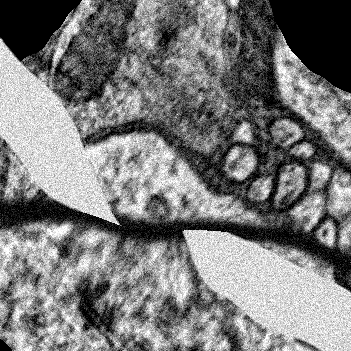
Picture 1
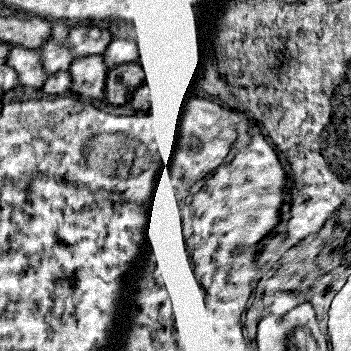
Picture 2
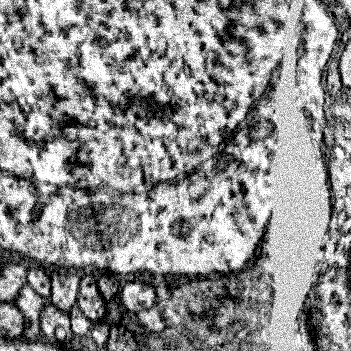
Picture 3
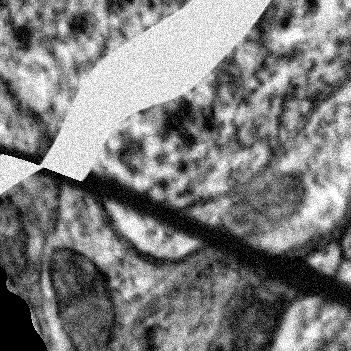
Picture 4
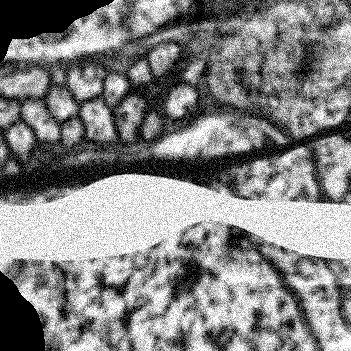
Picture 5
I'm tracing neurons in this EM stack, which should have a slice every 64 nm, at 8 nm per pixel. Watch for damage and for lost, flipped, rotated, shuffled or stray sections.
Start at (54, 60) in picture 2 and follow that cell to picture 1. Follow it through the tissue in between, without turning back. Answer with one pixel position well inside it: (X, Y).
(350, 230)

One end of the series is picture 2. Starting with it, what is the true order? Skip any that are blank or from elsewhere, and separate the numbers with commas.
2, 5, 3, 1, 4

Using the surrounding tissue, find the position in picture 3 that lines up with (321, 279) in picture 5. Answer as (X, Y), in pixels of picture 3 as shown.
(311, 114)

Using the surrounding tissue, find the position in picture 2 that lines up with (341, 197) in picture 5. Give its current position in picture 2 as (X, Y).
(298, 242)

